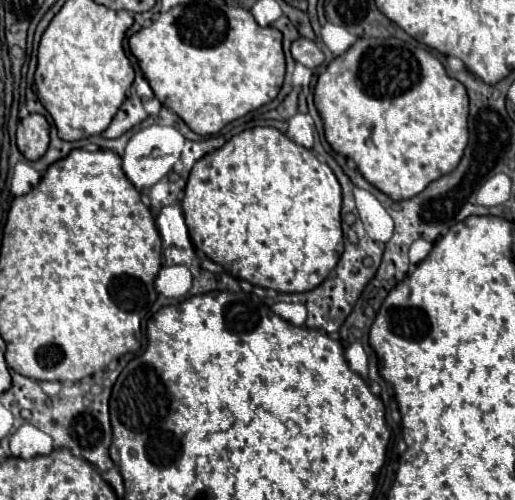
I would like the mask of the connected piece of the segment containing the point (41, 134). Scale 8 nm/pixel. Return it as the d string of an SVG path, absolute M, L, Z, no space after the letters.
M29 114L17 126L17 148L27 160L39 160L49 146L49 124L41 114Z

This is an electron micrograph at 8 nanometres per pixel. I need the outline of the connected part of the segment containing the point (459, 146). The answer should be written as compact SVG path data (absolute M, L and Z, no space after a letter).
M359 38L343 56L335 58L327 68L325 72L319 74L317 78L317 84L315 84L315 90L313 90L313 96L315 96L315 108L319 110L319 116L325 124L325 140L329 142L329 146L341 154L341 156L347 156L351 160L355 160L359 172L363 174L363 178L373 184L377 190L381 190L383 194L387 194L389 198L393 200L407 200L407 198L413 198L417 196L419 192L423 192L427 188L427 184L431 184L433 180L437 180L439 176L443 174L449 174L457 168L461 156L463 156L463 150L467 146L467 140L469 140L469 132L467 132L467 116L469 116L469 98L467 98L467 90L461 82L457 82L455 78L449 78L443 64L431 54L427 52L425 48L421 46L413 46L413 44L407 44L399 38L387 38L387 40L371 40L371 38Z

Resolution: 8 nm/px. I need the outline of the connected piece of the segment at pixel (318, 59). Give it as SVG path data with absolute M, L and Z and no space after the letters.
M299 38L299 40L295 40L295 42L291 44L291 56L293 56L297 62L305 64L307 68L317 68L317 66L325 60L325 56L323 56L323 52L317 48L317 44L315 44L313 40L307 40L307 38Z

